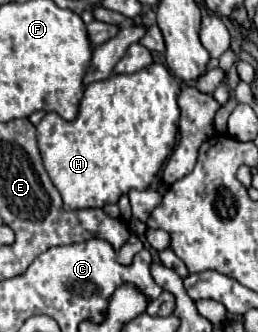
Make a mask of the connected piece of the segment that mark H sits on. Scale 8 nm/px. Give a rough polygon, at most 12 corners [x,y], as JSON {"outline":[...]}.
{"outline":[[178,79],[90,83],[38,149],[64,209],[150,187],[178,139]]}

